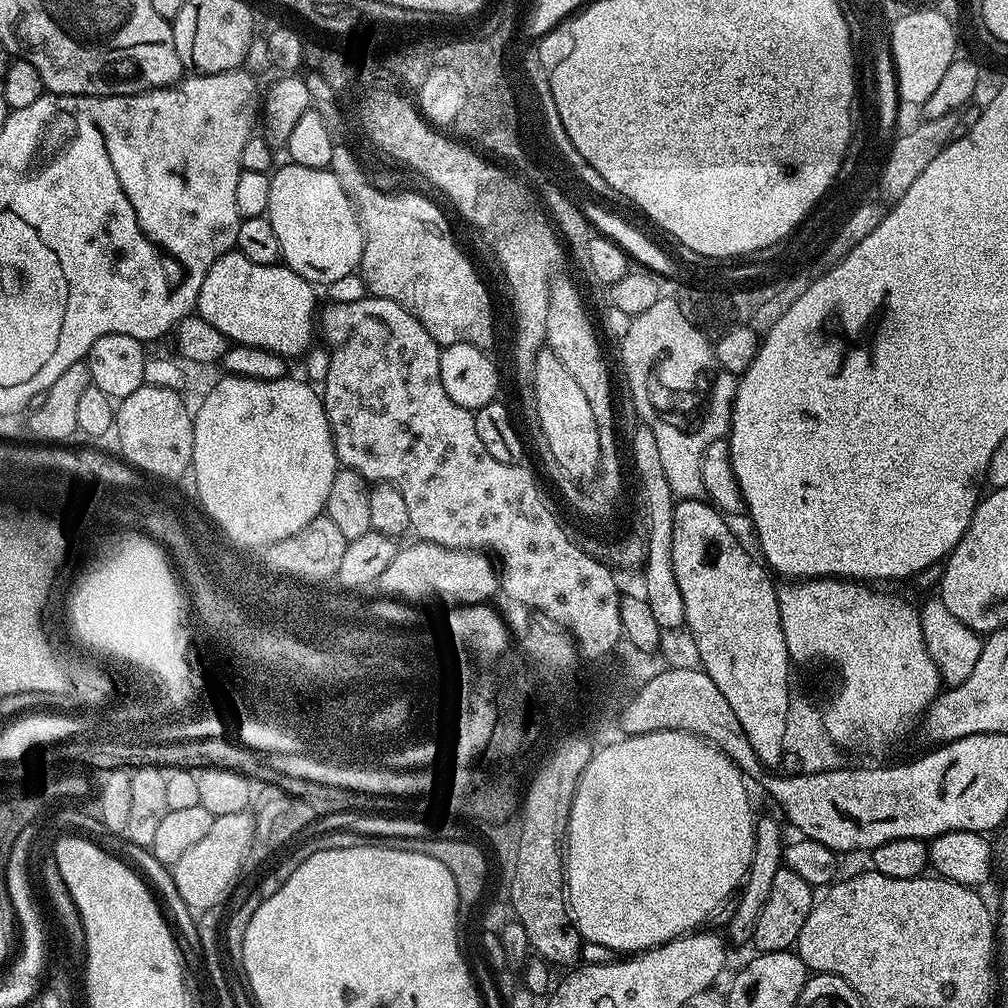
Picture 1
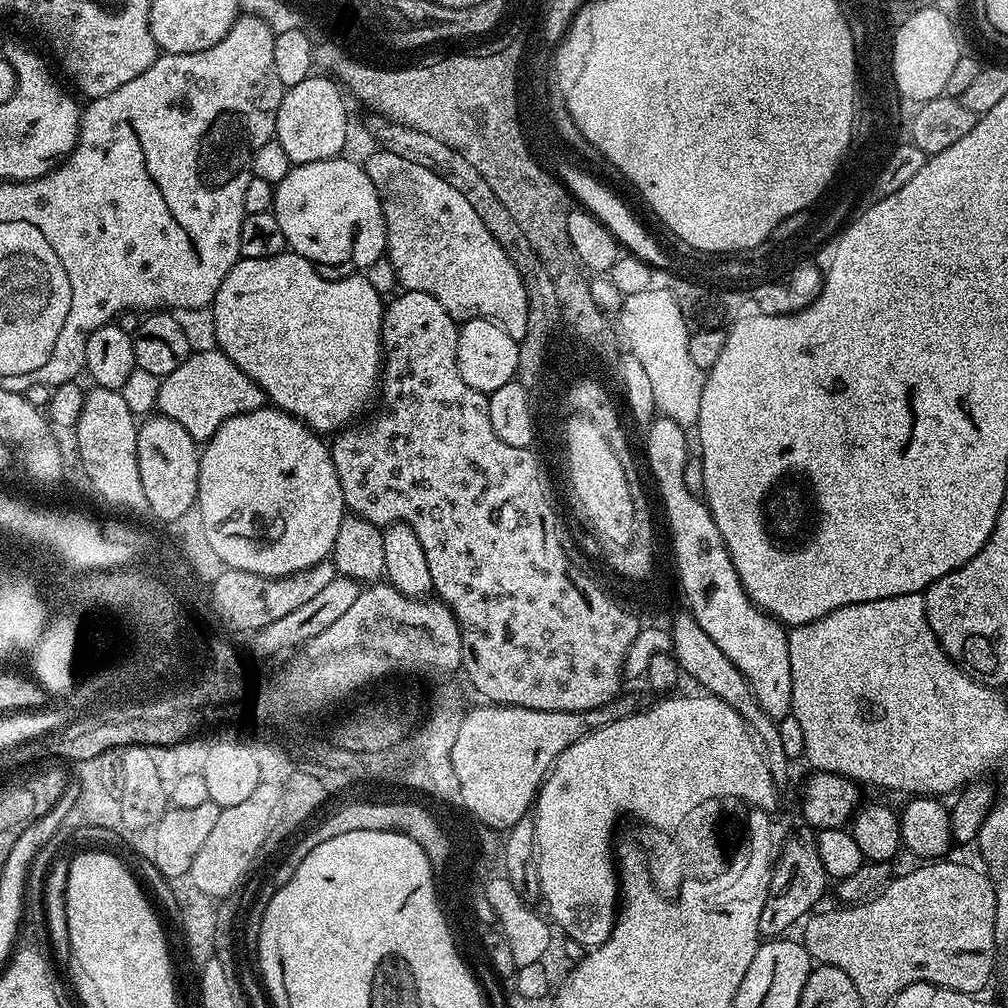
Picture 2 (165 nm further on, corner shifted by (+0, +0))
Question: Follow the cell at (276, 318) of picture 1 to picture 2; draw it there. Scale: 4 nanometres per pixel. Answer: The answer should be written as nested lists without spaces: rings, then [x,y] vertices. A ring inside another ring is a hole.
[[[291,250],[282,251],[269,260],[241,258],[236,261],[230,274],[226,274],[226,278],[222,278],[222,286],[218,286],[216,296],[212,299],[210,313],[212,312],[212,328],[216,331],[217,342],[220,343],[217,344],[219,351],[225,352],[230,358],[230,362],[234,362],[234,366],[238,366],[238,370],[250,374],[250,378],[254,378],[254,382],[258,382],[258,386],[262,386],[265,397],[275,407],[288,412],[291,416],[297,416],[301,422],[308,425],[317,434],[325,434],[324,432],[335,434],[349,427],[353,422],[359,421],[369,411],[369,409],[367,410],[368,403],[371,400],[373,403],[374,397],[377,395],[382,375],[380,339],[382,338],[382,322],[386,304],[382,299],[382,293],[374,290],[374,286],[370,286],[370,282],[363,275],[352,274],[356,276],[348,276],[345,280],[327,280],[320,272],[323,271],[312,261],[302,258]]]

